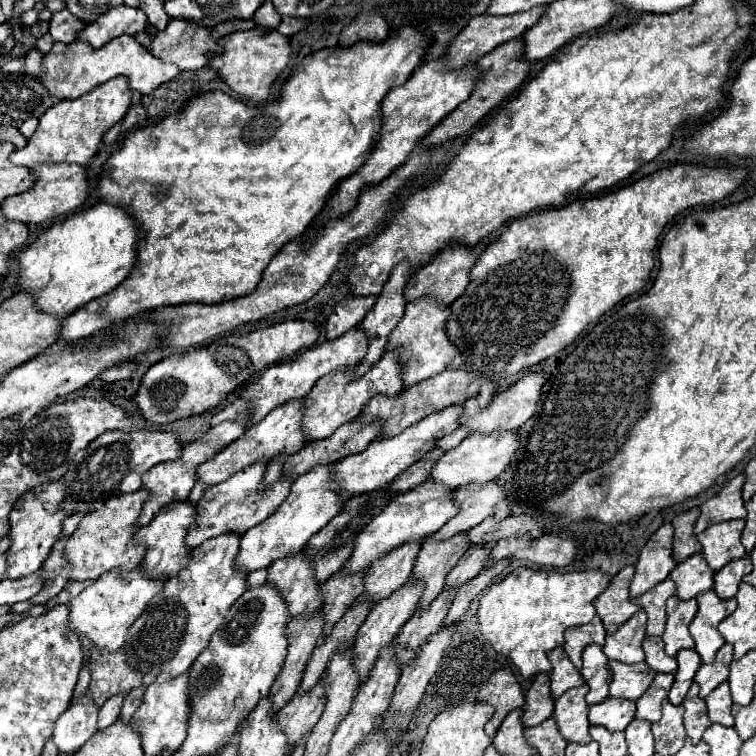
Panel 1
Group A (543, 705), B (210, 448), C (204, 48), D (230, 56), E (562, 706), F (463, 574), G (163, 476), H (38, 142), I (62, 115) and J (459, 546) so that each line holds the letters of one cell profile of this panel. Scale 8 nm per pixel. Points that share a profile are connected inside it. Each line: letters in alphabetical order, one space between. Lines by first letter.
A
B G
C
D
E
F
H I
J

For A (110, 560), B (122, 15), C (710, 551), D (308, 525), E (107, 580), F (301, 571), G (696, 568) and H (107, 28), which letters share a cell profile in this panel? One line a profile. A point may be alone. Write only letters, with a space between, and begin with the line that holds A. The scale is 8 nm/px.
A
B H
C
D
E
F
G

